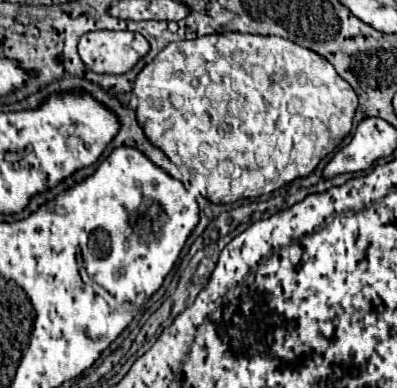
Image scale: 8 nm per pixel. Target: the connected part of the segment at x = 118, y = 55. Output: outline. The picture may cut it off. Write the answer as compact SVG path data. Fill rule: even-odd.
M130 30L86 32L78 42L78 54L86 68L100 74L126 74L148 52L148 40Z

